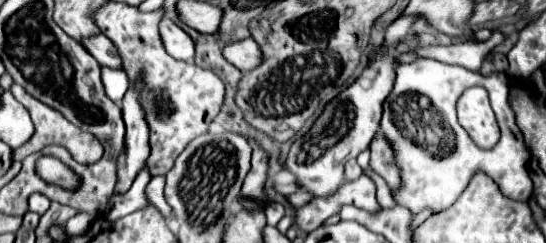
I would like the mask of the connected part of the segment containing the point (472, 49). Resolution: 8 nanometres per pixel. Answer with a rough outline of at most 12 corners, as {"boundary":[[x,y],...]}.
{"boundary":[[501,32],[487,42],[417,46],[419,58],[433,58],[479,70],[483,58],[503,42]]}

